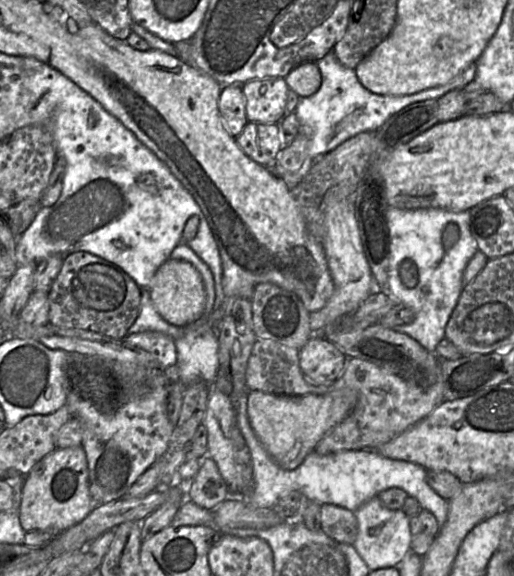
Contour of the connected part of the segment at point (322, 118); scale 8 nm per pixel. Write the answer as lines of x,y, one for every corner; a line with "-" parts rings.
329,51
317,62
322,82
316,93
299,99
294,111
301,124
301,132
310,138
310,156
316,160
361,132
376,131
383,123
404,107
419,101
438,99
447,92
462,89
476,76
476,62
471,63
448,83
408,95
375,94
360,83
351,69
342,65
334,52

